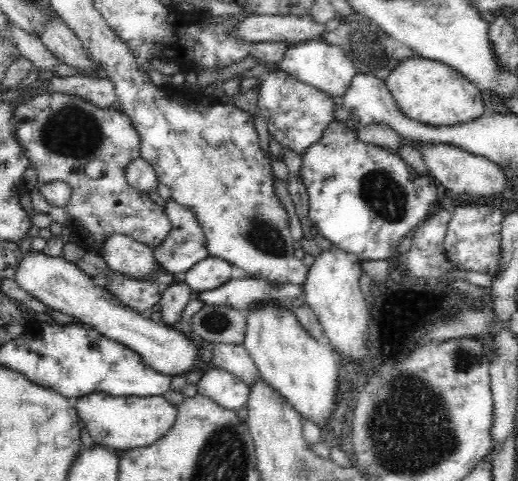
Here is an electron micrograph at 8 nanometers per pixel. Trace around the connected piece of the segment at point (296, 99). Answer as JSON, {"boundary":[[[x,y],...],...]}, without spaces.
{"boundary":[[[279,69],[264,76],[259,86],[258,110],[267,121],[268,132],[281,146],[297,154],[302,154],[311,144],[321,140],[323,131],[333,118],[334,109],[330,95]]]}

